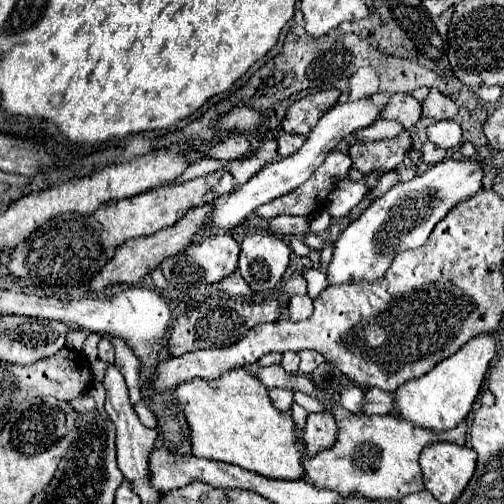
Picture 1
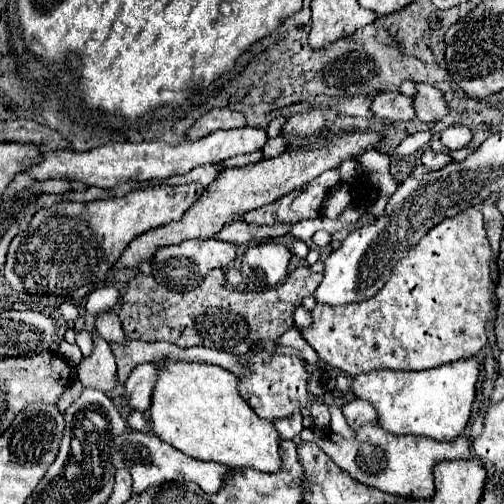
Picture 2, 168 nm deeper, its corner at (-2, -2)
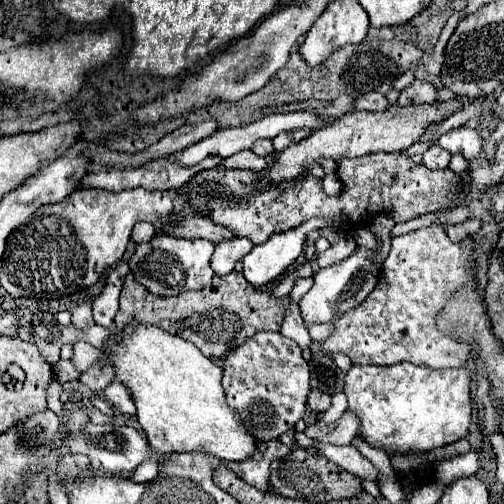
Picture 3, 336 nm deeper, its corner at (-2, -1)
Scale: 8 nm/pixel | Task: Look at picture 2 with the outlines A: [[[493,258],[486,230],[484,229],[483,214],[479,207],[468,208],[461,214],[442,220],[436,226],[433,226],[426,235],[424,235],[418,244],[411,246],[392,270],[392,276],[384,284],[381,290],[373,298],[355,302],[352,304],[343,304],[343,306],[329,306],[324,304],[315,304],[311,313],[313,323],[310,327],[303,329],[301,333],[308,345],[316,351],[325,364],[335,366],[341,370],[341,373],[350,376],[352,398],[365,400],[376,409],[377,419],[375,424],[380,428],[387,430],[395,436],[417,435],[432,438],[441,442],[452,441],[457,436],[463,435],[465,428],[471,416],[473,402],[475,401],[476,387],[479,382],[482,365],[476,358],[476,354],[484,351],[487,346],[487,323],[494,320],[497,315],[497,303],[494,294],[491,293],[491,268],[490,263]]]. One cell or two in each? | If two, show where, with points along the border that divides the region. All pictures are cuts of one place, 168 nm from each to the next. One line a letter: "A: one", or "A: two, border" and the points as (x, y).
A: two, border (475, 357), (422, 370), (372, 369), (358, 373), (352, 378)

